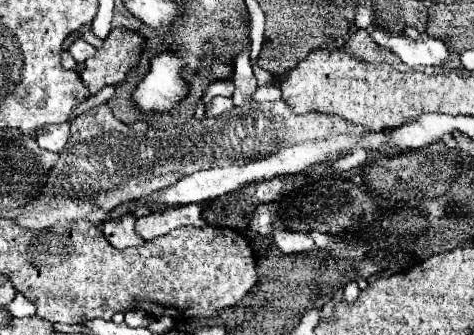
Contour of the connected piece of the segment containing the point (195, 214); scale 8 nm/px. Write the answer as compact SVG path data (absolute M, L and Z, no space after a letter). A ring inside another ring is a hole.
M203 203L159 209L145 217L137 218L135 232L145 241L151 241L151 239L155 239L159 235L167 235L171 229L177 229L183 225L205 227L207 223L201 219L201 211L203 211Z

